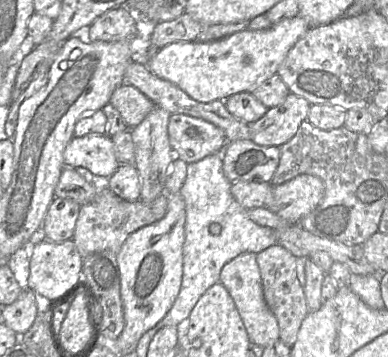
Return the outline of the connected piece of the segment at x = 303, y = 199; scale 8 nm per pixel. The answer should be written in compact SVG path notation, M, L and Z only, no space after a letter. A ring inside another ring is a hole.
M299 175L283 184L273 186L271 211L288 224L297 224L321 202L324 182L317 176Z

